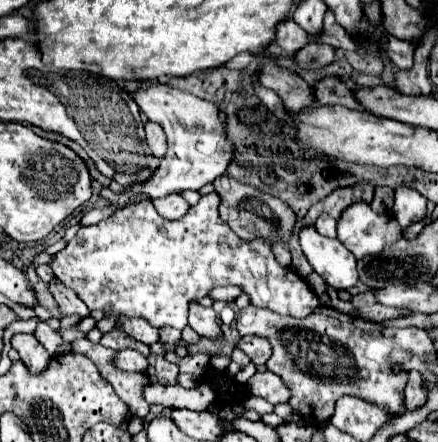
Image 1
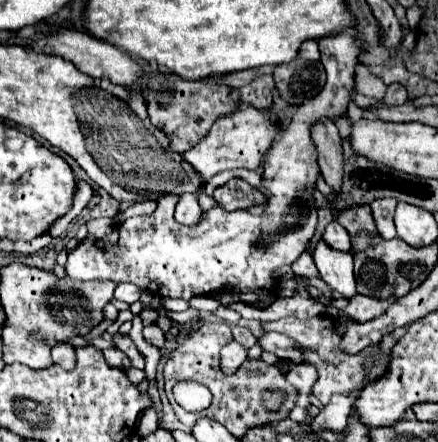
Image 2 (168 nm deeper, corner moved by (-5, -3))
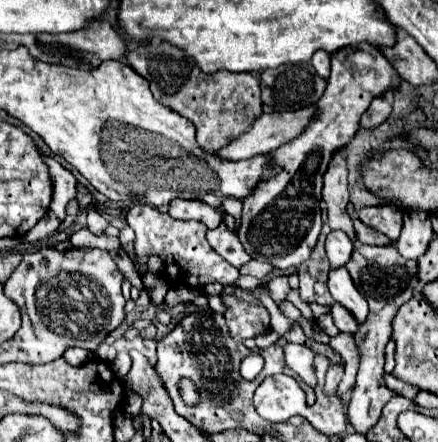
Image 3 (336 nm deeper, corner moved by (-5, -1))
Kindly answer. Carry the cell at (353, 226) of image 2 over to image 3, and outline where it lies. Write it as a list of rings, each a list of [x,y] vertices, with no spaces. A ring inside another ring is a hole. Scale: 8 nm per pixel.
[[[353,219],[353,225],[355,225],[355,235],[357,235],[359,243],[365,243],[365,245],[387,245],[387,243],[391,243],[389,237],[385,237],[383,233],[367,227],[359,219]]]

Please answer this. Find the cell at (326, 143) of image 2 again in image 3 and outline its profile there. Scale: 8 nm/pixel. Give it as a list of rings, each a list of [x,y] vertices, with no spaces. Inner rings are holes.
[[[335,151],[329,163],[329,169],[325,173],[325,185],[323,185],[323,201],[327,203],[329,211],[329,225],[331,229],[345,231],[351,241],[355,243],[355,231],[353,221],[347,213],[349,193],[347,193],[347,161],[341,155],[341,151]]]

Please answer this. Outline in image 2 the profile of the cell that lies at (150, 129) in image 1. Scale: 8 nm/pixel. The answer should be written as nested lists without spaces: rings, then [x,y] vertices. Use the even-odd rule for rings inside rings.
[[[153,73],[145,83],[147,111],[151,123],[167,135],[171,135],[171,147],[177,153],[185,153],[209,135],[211,125],[225,115],[231,115],[239,107],[239,91],[227,83],[215,81],[187,81],[175,73]]]

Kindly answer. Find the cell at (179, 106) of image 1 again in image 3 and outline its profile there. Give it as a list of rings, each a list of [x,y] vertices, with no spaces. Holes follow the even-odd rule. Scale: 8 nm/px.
[[[315,107],[285,113],[263,113],[259,119],[251,123],[251,129],[247,129],[243,137],[235,137],[231,145],[225,145],[223,149],[215,151],[215,155],[229,161],[243,161],[255,155],[269,155],[279,145],[299,137],[313,113]]]

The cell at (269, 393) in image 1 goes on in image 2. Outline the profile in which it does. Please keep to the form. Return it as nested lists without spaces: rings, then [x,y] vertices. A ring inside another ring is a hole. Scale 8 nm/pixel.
[[[299,363],[295,365],[289,373],[287,373],[287,381],[293,383],[297,389],[299,389],[299,399],[297,399],[297,405],[299,407],[311,407],[311,389],[313,389],[313,383],[317,381],[317,369],[309,363]]]

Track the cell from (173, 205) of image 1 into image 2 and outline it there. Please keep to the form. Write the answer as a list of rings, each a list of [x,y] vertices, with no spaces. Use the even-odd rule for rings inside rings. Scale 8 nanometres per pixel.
[[[183,193],[175,207],[175,221],[181,225],[197,225],[201,221],[203,209],[197,203],[197,195]]]

